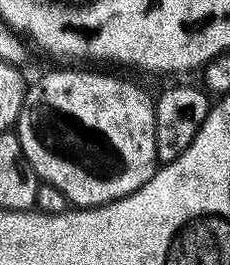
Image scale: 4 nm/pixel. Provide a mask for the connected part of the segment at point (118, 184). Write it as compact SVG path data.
M86 67L54 68L58 69L27 88L16 122L20 147L24 147L31 170L52 187L60 187L74 207L107 205L144 187L160 165L156 155L155 98L130 81L106 73L89 73Z

